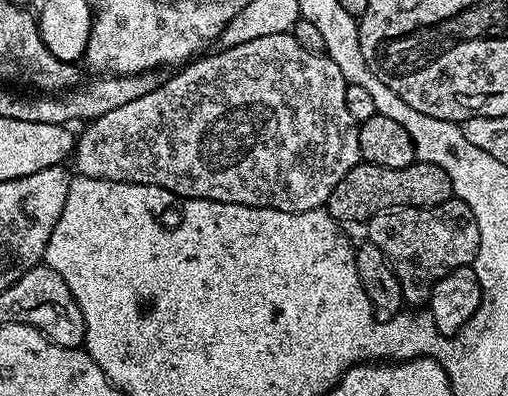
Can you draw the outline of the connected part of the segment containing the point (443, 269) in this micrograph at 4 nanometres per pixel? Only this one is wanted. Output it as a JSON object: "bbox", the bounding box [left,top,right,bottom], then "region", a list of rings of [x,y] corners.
{"bbox":[367,199,479,307],"region":[[[456,199],[426,209],[410,205],[384,209],[369,218],[367,228],[368,244],[379,247],[391,263],[401,284],[404,304],[409,307],[424,306],[435,283],[459,267],[472,266],[479,251],[479,223],[475,223],[471,207]]]}

